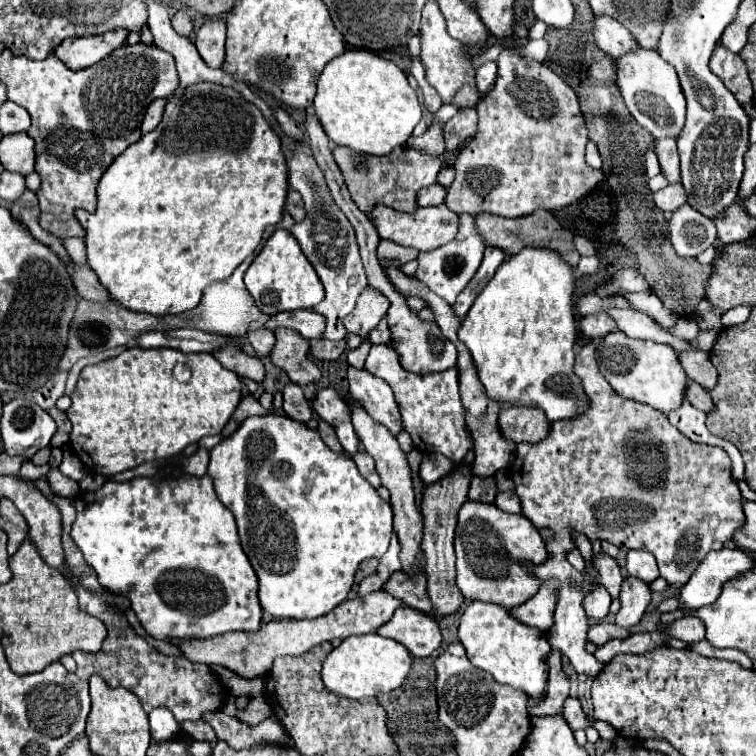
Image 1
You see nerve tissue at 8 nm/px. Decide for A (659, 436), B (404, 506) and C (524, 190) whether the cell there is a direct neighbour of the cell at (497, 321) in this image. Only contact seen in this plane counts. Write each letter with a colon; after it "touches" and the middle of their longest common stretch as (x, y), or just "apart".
A: touches (581, 390)
B: apart
C: apart

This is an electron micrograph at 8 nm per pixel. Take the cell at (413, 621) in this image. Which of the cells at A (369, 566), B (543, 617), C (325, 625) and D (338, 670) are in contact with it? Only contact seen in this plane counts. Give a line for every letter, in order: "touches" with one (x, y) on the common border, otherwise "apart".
A: apart
B: apart
C: touches (388, 620)
D: touches (396, 641)

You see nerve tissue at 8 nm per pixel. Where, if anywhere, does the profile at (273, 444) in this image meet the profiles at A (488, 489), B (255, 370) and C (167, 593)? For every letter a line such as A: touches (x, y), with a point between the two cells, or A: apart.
A: apart
B: apart
C: touches (238, 537)

